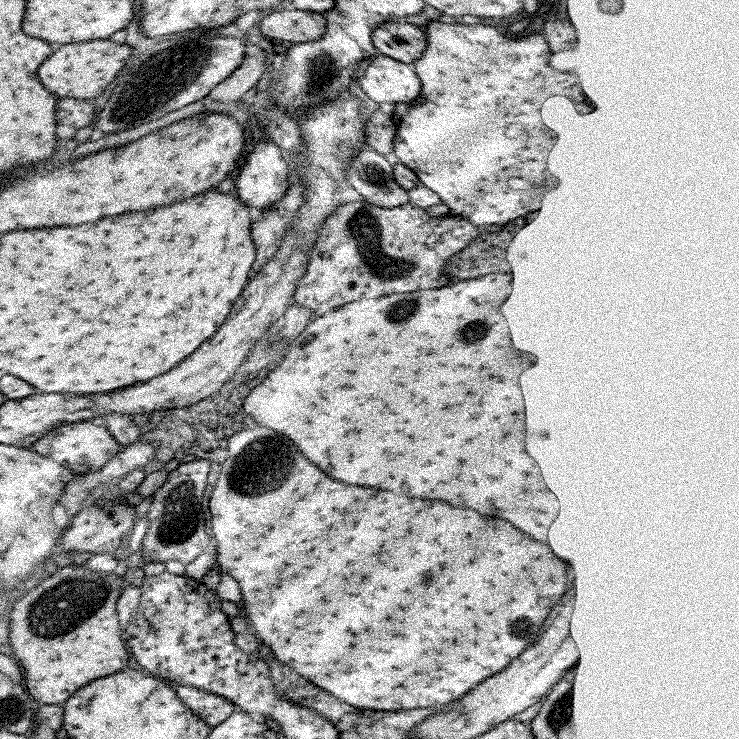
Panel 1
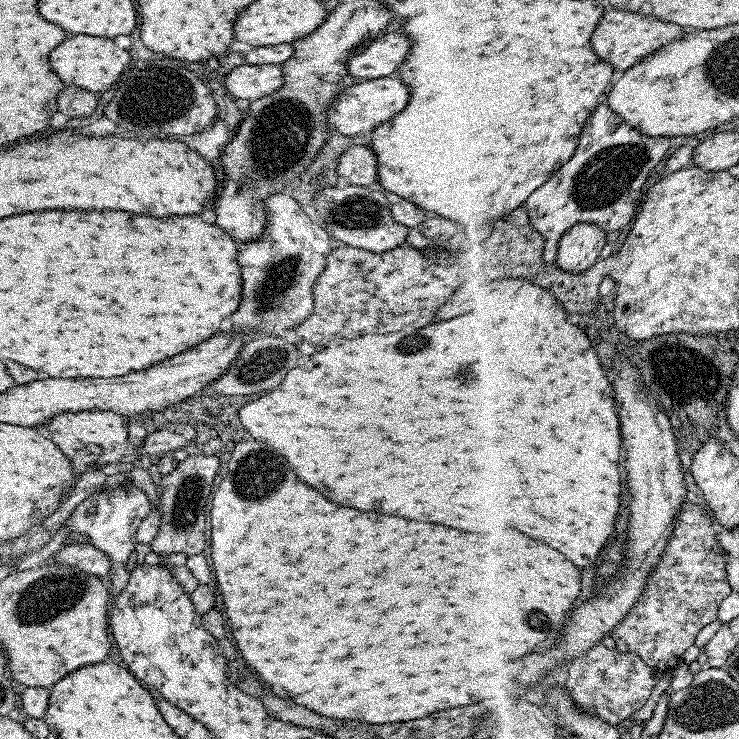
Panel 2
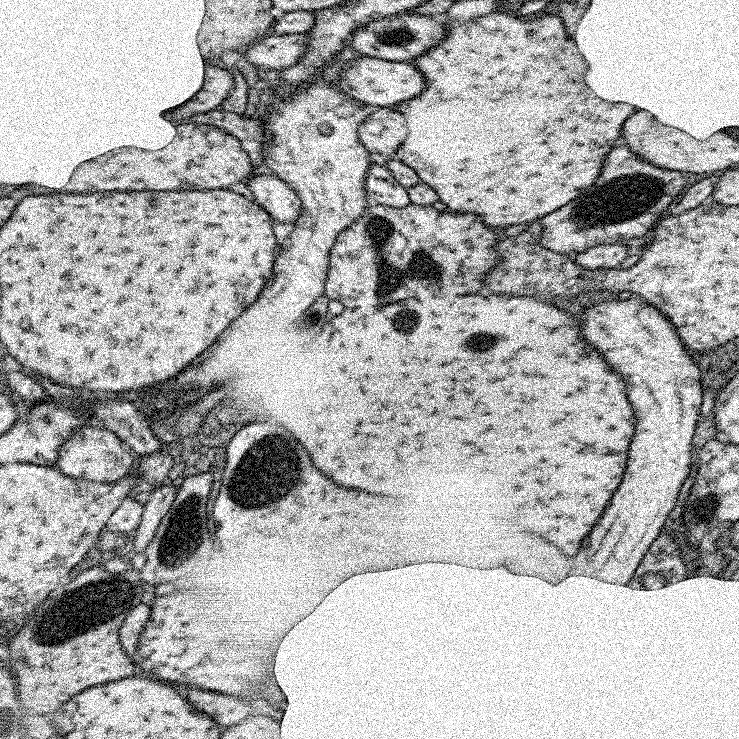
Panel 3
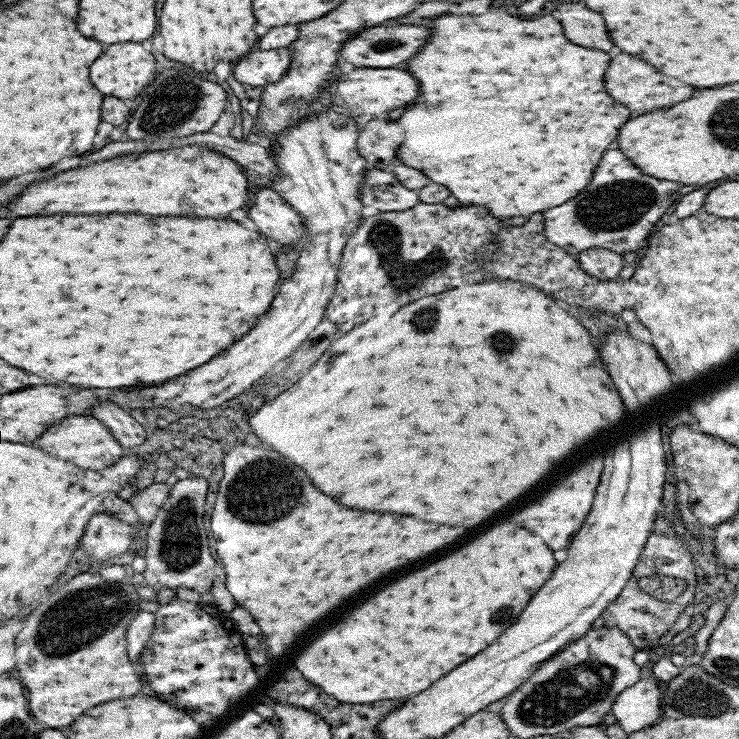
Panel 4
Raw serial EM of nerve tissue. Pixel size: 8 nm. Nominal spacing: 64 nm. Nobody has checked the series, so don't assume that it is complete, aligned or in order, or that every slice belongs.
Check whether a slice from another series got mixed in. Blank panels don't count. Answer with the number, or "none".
none

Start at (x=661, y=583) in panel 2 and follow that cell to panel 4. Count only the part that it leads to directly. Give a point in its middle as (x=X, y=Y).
(x=642, y=617)

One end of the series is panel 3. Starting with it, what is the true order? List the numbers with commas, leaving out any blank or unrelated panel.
3, 4, 1, 2

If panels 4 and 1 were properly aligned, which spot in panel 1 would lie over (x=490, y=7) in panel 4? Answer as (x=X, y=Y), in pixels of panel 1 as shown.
(x=482, y=25)

